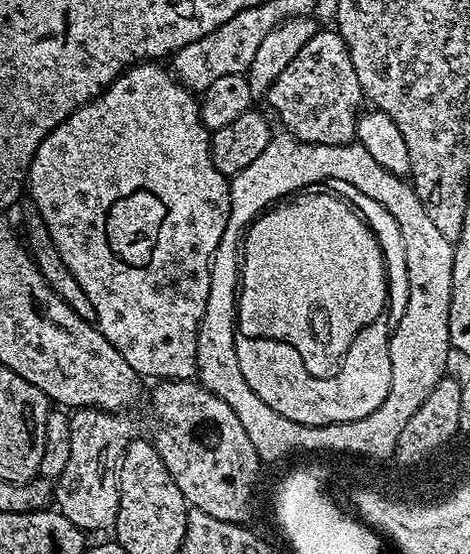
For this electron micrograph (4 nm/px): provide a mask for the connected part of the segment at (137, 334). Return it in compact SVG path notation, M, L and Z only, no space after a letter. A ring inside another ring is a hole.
M153 61L135 64L130 69L123 70L97 98L85 102L79 110L73 110L59 126L52 128L52 132L48 132L48 136L44 136L36 148L34 159L30 162L28 194L30 190L30 198L34 201L31 202L33 209L44 220L52 236L52 244L56 244L56 252L60 252L60 260L68 264L68 272L72 272L72 276L76 276L76 281L80 283L80 288L84 288L84 296L88 296L88 304L92 304L94 309L93 321L98 331L143 379L190 380L198 373L196 344L204 308L208 304L210 261L220 244L220 236L224 236L224 228L228 228L230 211L230 183L227 175L218 171L216 164L212 164L211 131L201 121L199 99L167 67L165 70L162 64Z

